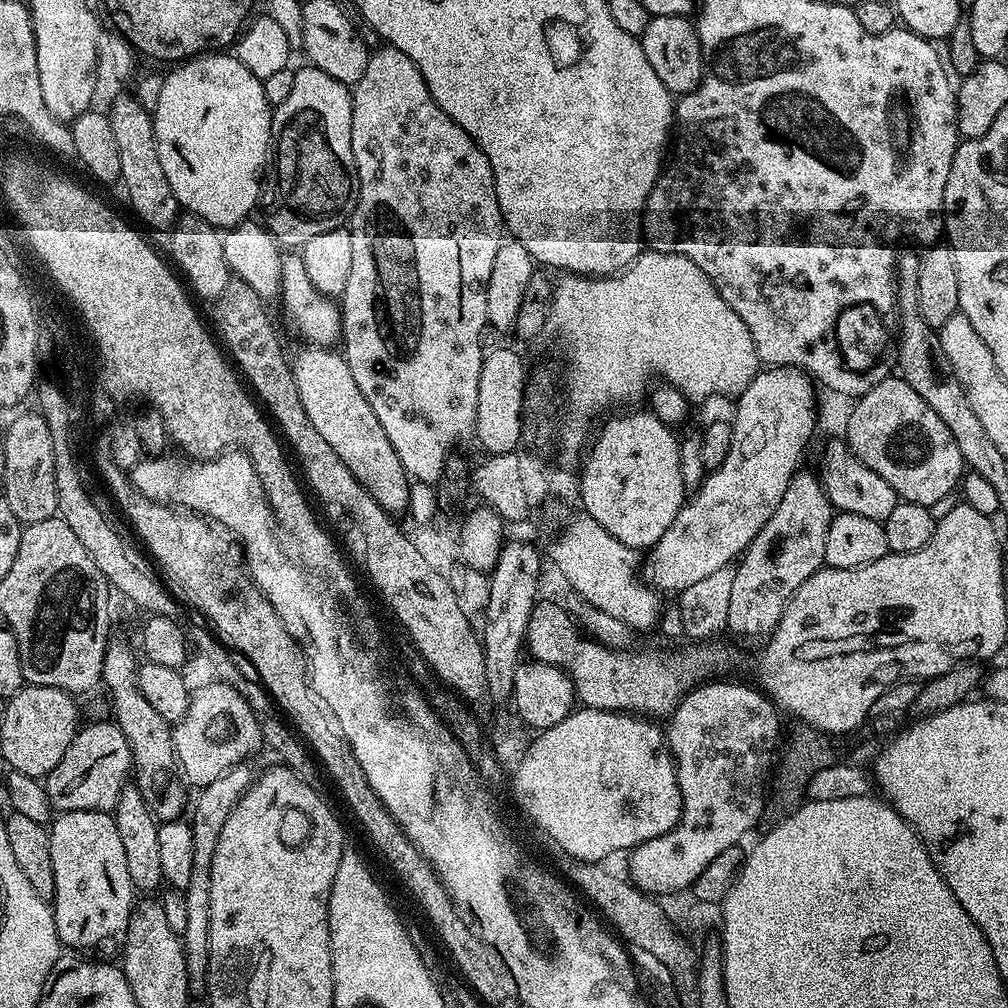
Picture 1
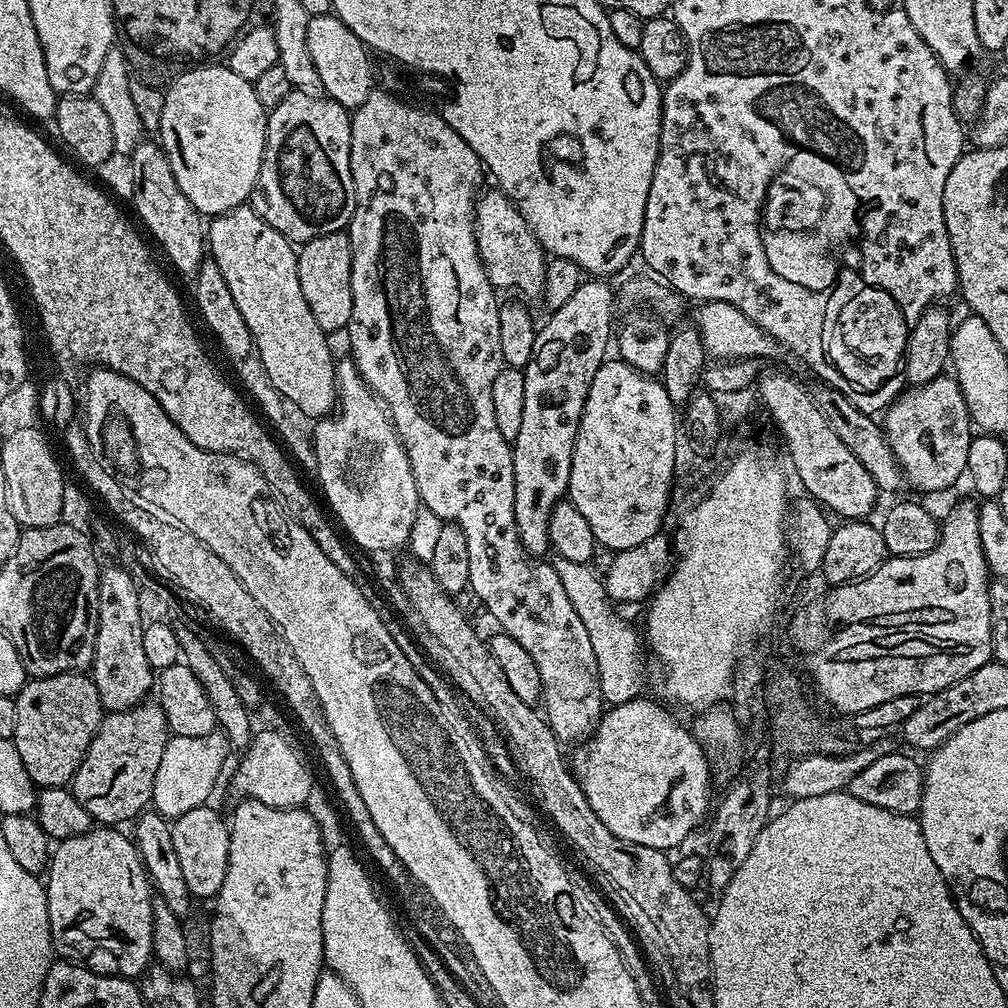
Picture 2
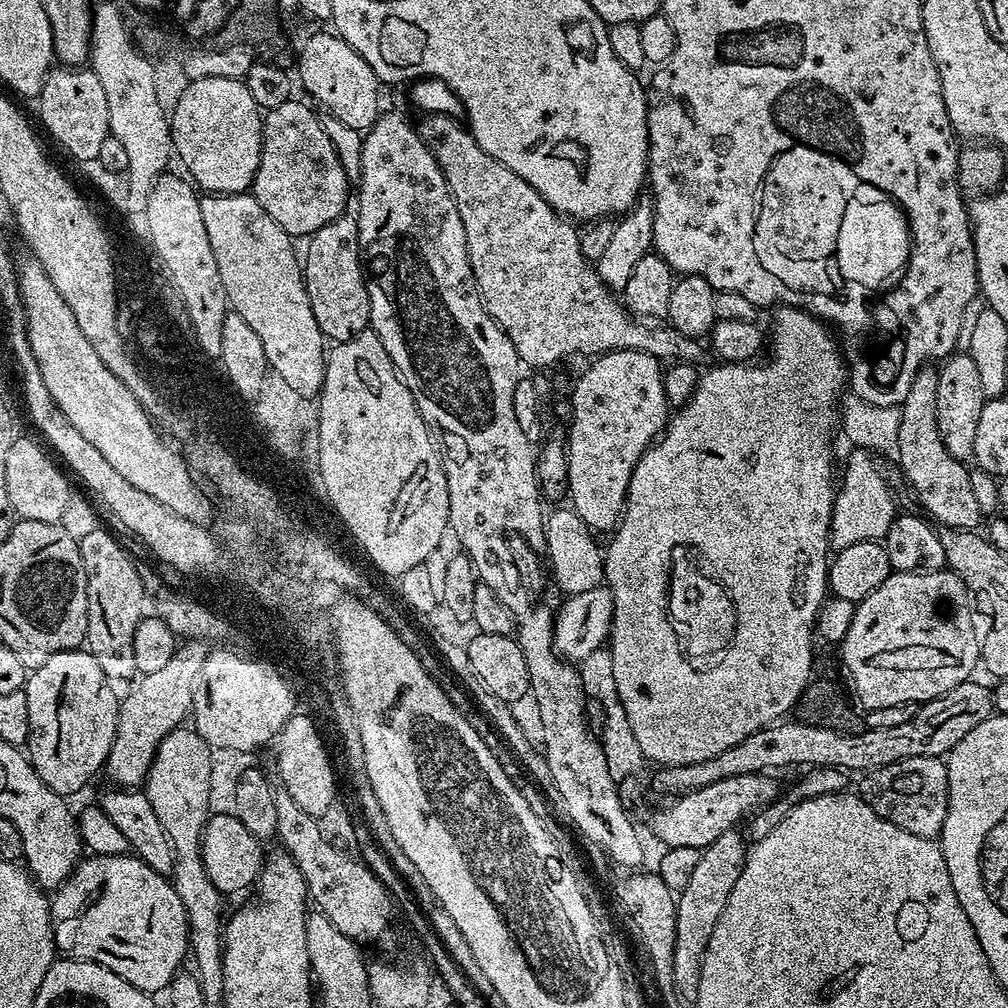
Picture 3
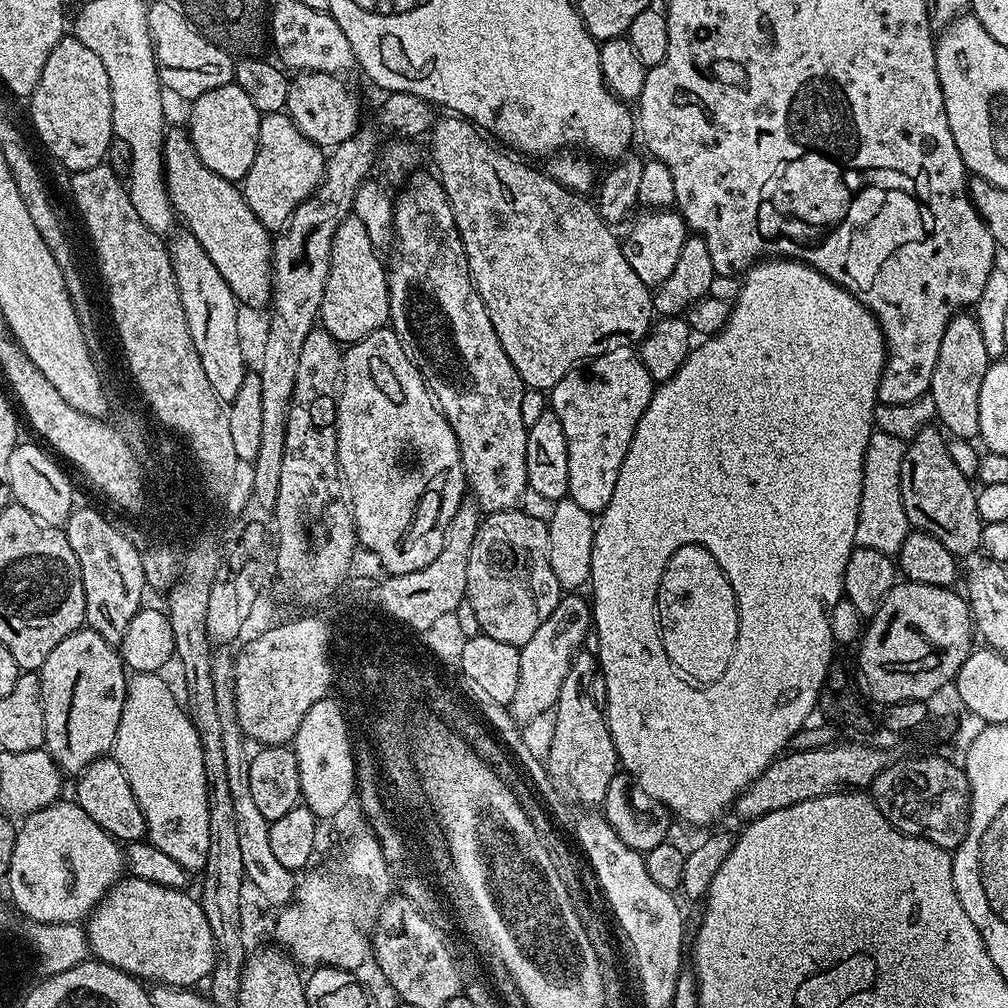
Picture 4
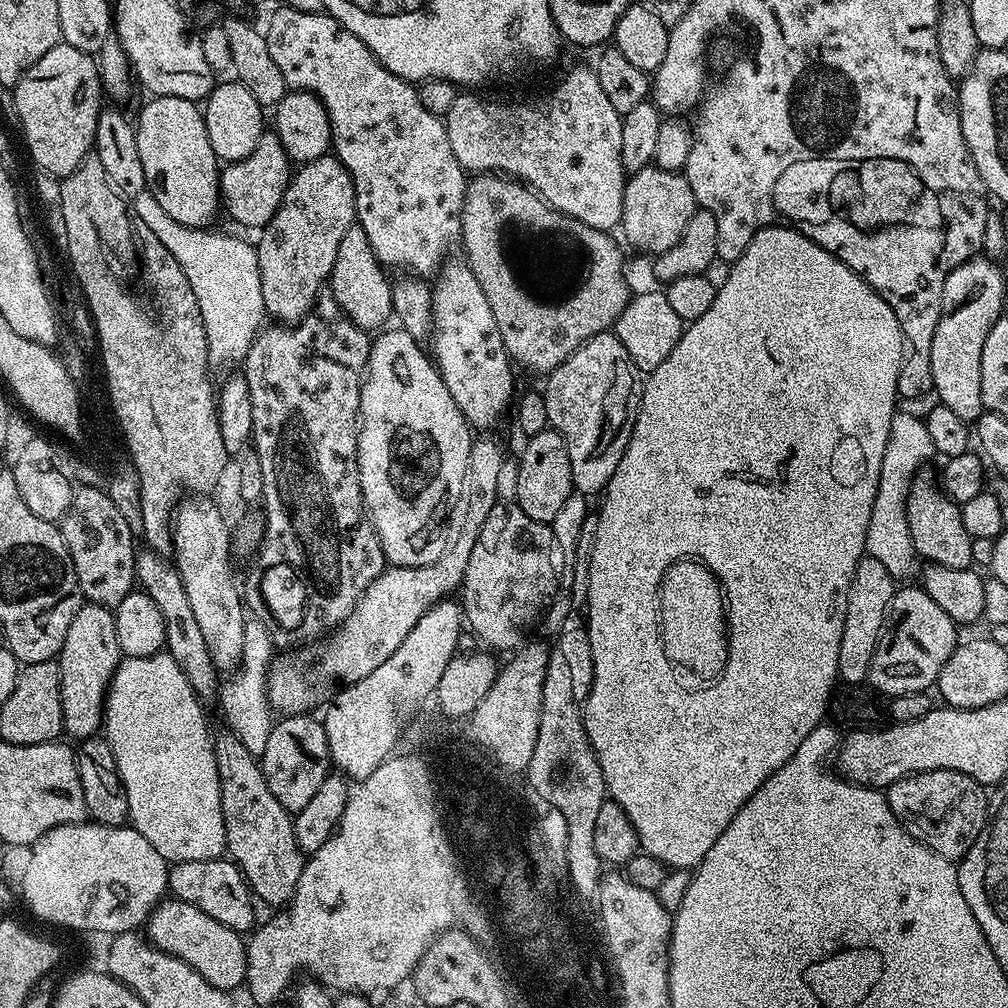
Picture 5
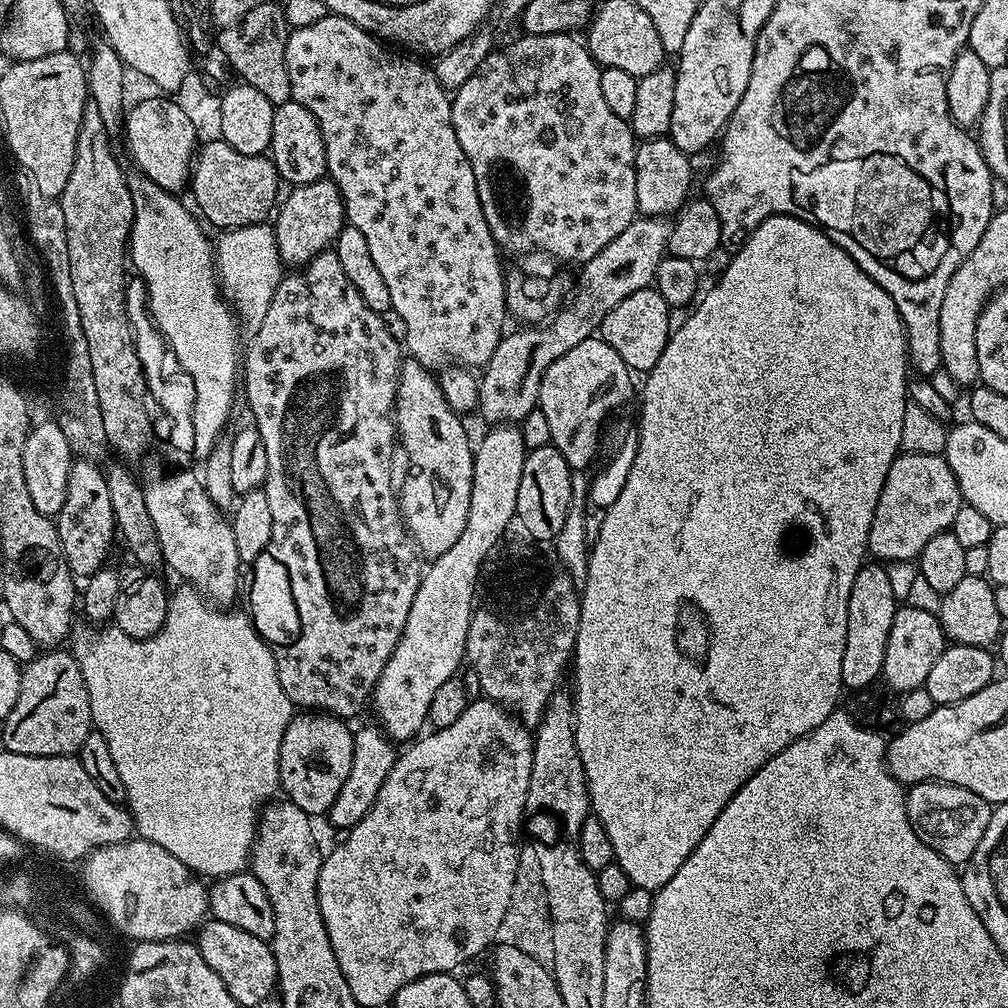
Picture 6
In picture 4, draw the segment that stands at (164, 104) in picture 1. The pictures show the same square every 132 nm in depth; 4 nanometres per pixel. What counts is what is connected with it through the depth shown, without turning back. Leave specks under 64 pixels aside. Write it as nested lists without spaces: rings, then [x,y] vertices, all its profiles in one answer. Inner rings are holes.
[[[233,82],[206,90],[197,100],[191,101],[190,108],[192,113],[188,116],[186,131],[192,138],[198,158],[202,158],[214,174],[233,182],[243,181],[258,150],[258,126],[262,114],[254,102],[250,102],[250,97]]]

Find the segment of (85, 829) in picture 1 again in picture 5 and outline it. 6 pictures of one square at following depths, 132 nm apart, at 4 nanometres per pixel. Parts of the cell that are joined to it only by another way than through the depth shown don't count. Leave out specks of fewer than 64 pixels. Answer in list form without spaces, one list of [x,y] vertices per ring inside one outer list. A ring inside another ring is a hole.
[[[165,898],[148,917],[147,928],[146,936],[153,946],[198,970],[198,974],[202,974],[202,978],[206,978],[210,986],[231,993],[232,988],[239,984],[241,987],[247,981],[248,950],[245,937],[230,930],[230,926],[222,926],[222,922],[210,918],[210,914],[202,914],[198,906],[190,906],[190,902],[175,898]]]

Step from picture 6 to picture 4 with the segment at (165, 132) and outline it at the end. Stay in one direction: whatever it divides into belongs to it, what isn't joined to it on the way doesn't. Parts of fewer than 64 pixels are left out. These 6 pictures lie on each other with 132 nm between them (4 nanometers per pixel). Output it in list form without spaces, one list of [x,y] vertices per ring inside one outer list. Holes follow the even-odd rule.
[[[183,127],[176,128],[164,137],[164,185],[168,188],[168,200],[172,204],[173,213],[184,219],[183,227],[198,238],[202,250],[210,254],[210,262],[218,266],[218,274],[226,278],[226,286],[236,296],[241,305],[249,304],[252,308],[260,308],[272,298],[272,245],[273,237],[266,226],[258,222],[254,210],[246,202],[243,191],[233,181],[214,174],[198,158],[192,145],[192,138]]]

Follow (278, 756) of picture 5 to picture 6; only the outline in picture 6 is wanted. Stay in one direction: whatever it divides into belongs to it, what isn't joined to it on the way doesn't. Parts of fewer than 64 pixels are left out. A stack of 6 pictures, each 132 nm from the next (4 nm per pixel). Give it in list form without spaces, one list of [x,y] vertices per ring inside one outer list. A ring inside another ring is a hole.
[[[304,710],[299,714],[293,715],[292,721],[286,726],[286,734],[282,734],[282,744],[280,746],[280,757],[278,758],[278,770],[280,771],[280,786],[279,791],[290,801],[294,806],[298,806],[298,810],[302,810],[310,818],[323,817],[334,804],[334,800],[338,796],[338,792],[342,789],[342,784],[350,776],[351,758],[354,756],[353,729],[348,729],[343,719],[331,714],[325,714],[319,710]]]

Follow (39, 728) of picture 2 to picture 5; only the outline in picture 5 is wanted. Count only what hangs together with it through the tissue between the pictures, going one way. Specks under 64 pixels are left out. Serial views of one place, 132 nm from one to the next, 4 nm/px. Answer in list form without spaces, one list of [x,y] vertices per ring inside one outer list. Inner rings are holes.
[[[81,604],[78,614],[74,614],[74,622],[70,622],[70,630],[66,630],[64,645],[61,646],[58,657],[62,718],[67,735],[87,738],[101,731],[108,685],[111,684],[112,675],[121,659],[115,611],[101,604]]]

